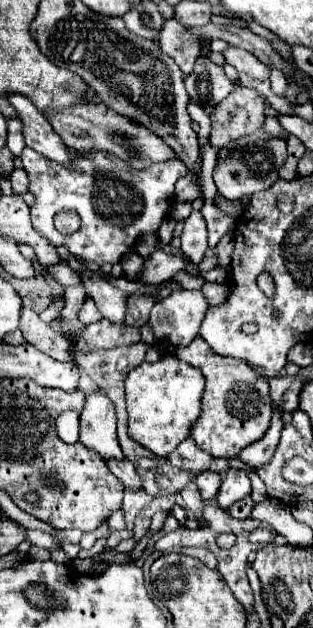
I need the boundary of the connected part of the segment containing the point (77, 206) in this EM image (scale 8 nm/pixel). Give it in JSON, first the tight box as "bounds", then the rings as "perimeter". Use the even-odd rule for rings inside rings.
{"bounds":[20,148,188,264],"perimeter":[[[24,148],[20,158],[30,180],[28,192],[34,196],[34,204],[30,206],[34,228],[44,234],[52,246],[66,246],[70,254],[96,264],[120,262],[130,250],[134,250],[140,236],[158,232],[160,224],[170,214],[174,184],[188,172],[178,160],[152,164],[146,170],[132,170],[128,162],[106,152],[78,154],[70,150],[72,168],[50,166],[50,160],[32,148]],[[62,210],[78,212],[82,220],[78,232],[62,236],[54,228],[54,216]]]}

